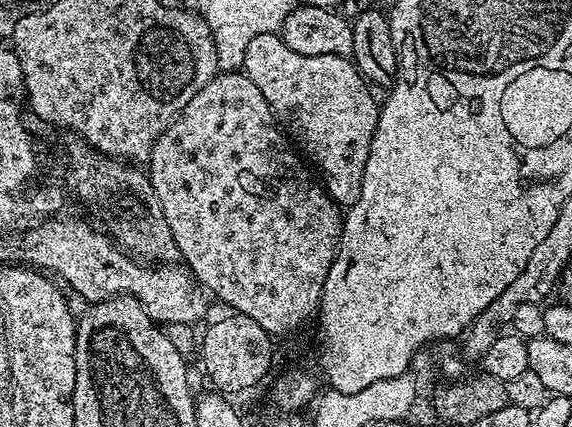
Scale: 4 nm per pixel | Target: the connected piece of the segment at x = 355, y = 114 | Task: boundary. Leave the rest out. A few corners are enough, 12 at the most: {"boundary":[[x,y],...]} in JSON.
{"boundary":[[257,34],[242,71],[351,206],[381,105],[347,56]]}

